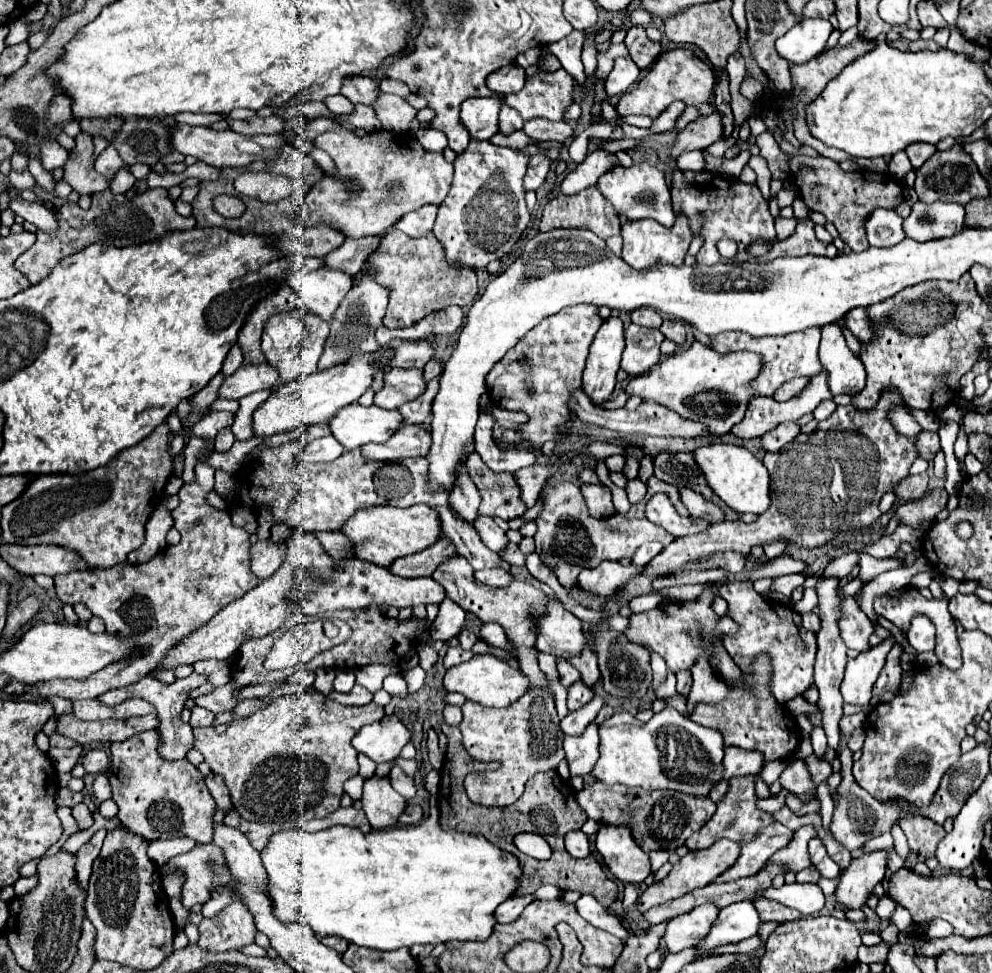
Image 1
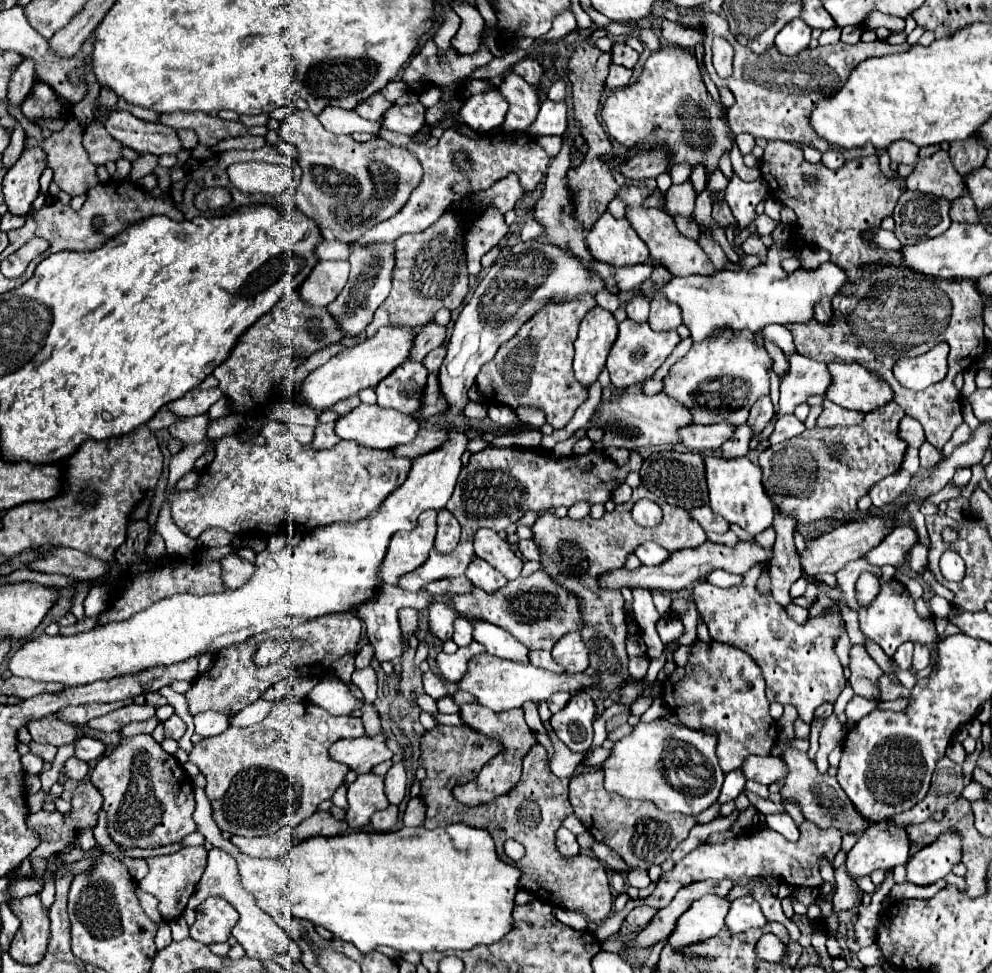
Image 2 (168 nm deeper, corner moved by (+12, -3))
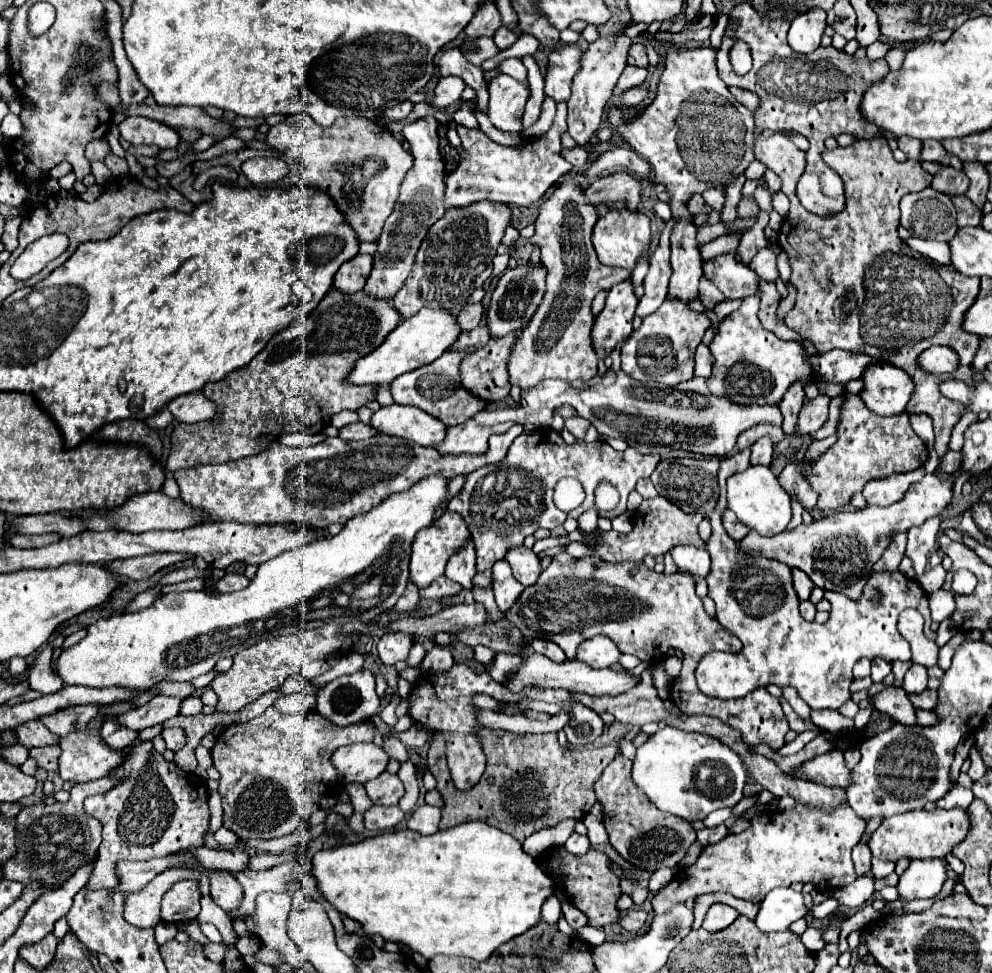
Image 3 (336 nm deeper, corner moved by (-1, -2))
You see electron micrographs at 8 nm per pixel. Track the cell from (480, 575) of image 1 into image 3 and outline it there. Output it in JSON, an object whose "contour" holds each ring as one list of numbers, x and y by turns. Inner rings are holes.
{"contour":[[439,577,433,585,419,589,419,597,421,599,443,599,443,597,459,595,461,591,463,591,463,587,459,587,459,583,451,583,451,579,447,579,447,577]]}

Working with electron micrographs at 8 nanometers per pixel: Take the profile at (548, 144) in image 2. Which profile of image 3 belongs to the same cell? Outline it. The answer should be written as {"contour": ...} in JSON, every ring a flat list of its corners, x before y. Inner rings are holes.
{"contour":[[575,147,575,149,565,149,563,151,563,157,573,165,573,167,579,167,579,169,587,169,589,165,589,153,581,147]]}

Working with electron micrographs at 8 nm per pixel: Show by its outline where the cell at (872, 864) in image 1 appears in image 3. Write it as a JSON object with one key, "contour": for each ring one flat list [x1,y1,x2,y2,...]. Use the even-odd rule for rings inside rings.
{"contour":[[919,809,919,811,907,811,903,815,893,815,881,823,881,827,873,833,869,847,873,851,873,857,887,859,887,861,899,861,901,857,907,859,927,859,927,857,945,857,953,851,955,845,959,845,967,833,969,833,969,813,967,809]]}

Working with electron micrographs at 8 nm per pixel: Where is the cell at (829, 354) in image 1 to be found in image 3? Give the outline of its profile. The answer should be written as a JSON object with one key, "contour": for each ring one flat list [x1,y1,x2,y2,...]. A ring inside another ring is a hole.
{"contour":[[877,363,875,367,867,367,863,381,865,389,861,393,861,399,877,415,903,413,907,401,915,391,913,379,891,363]]}

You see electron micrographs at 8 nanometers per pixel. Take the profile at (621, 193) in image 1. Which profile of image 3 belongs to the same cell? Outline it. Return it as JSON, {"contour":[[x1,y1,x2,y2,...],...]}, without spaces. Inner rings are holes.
{"contour":[[731,253,703,263,703,273,727,299,745,299,759,295,759,277,745,265,737,263]]}

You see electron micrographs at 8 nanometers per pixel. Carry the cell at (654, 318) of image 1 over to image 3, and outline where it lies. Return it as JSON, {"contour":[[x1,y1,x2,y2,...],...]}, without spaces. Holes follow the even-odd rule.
{"contour":[[665,225,663,233,661,233,661,239,659,239,659,245,651,253,651,259,649,259,649,273,647,273,645,283,643,283,645,295,641,297,639,307,637,307,637,315,641,319,651,315,651,313,655,313,657,307,667,297,667,283,669,283,669,277,671,277,669,235,671,235,671,227]]}

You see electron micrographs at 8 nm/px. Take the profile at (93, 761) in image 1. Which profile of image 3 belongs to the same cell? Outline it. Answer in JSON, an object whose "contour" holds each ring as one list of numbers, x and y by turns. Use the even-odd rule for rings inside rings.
{"contour":[[97,715,87,723,83,731,73,731,65,737,59,739,61,755,59,755,59,775,63,781,71,783,89,783,107,777,113,769,117,769,123,763,123,753,107,747,107,743,101,739,101,725,103,725,103,715]]}

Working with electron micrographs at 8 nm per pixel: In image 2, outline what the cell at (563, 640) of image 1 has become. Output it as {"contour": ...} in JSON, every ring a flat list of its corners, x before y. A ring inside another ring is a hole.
{"contour":[[578,632,564,634,558,644,554,644,552,656,568,674,584,672,588,668,588,652]]}

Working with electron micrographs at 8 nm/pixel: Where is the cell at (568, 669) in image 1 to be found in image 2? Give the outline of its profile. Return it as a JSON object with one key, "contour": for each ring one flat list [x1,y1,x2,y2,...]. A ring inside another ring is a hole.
{"contour":[[534,650,534,652,530,652,530,662,532,662,536,668,548,670,548,672,552,672,552,674,562,674,562,672,564,672,564,668,558,666,558,664,552,660,552,656,550,656,548,650]]}

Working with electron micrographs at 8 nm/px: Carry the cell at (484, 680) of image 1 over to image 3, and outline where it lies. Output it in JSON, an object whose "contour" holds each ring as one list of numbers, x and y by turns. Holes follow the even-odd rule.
{"contour":[[527,653,525,659,523,659,523,667,511,675,509,683,507,683,507,689,511,691,521,691,523,687,529,687,529,685,537,685,537,687,543,687,543,689,567,689,571,693,587,693,587,695,593,695,593,697,601,697,601,695,621,695,621,693,627,693,631,687,635,687,639,683,639,677,637,675,631,675,629,671,621,669,611,669,611,667,605,667,605,669,593,669,589,667,587,663,581,663,581,661,563,661,563,663,555,663,543,655,535,655,535,653]]}

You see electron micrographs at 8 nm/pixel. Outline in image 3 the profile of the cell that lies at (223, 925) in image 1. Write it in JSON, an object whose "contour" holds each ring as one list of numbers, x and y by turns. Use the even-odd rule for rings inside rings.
{"contour":[[211,869,209,875,209,887,211,887,211,899,225,911,233,911,235,907,239,907,243,891,239,887,239,881,235,879,235,875,231,871,223,871,223,869]]}

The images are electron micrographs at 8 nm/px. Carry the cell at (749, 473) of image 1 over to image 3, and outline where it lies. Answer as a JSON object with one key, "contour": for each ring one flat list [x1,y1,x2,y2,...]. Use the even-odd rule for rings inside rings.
{"contour":[[749,467,747,471,733,475,727,481,727,503,729,509,737,515,737,519,747,525,749,529,755,529,761,535,777,535,787,529,791,521,791,503,789,503,787,491,781,487,777,477,769,467]]}

